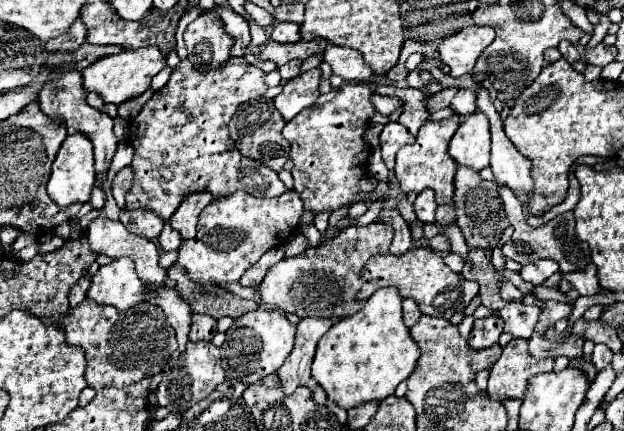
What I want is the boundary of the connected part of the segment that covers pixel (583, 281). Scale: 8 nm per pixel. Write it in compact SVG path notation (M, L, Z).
M589 263L583 271L575 273L561 273L561 279L571 283L581 295L597 295L599 281L597 281L597 265Z

